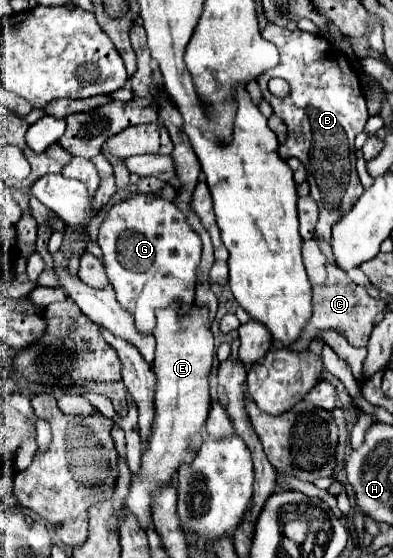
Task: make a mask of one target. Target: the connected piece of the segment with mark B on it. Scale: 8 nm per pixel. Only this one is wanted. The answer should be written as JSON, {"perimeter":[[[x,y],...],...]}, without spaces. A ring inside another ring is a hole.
{"perimeter":[[[266,25],[262,31],[266,41],[272,41],[280,51],[280,63],[276,69],[258,77],[264,99],[272,105],[274,113],[288,125],[288,139],[280,145],[280,157],[286,161],[296,157],[308,171],[310,195],[318,203],[320,219],[316,233],[330,241],[330,229],[340,221],[356,199],[364,193],[360,177],[356,173],[356,149],[354,137],[364,129],[368,121],[368,109],[360,77],[350,65],[350,61],[334,49],[330,41],[322,35],[306,31],[288,31],[284,27]],[[272,77],[282,77],[290,83],[290,95],[276,99],[268,91],[268,81]]]}

